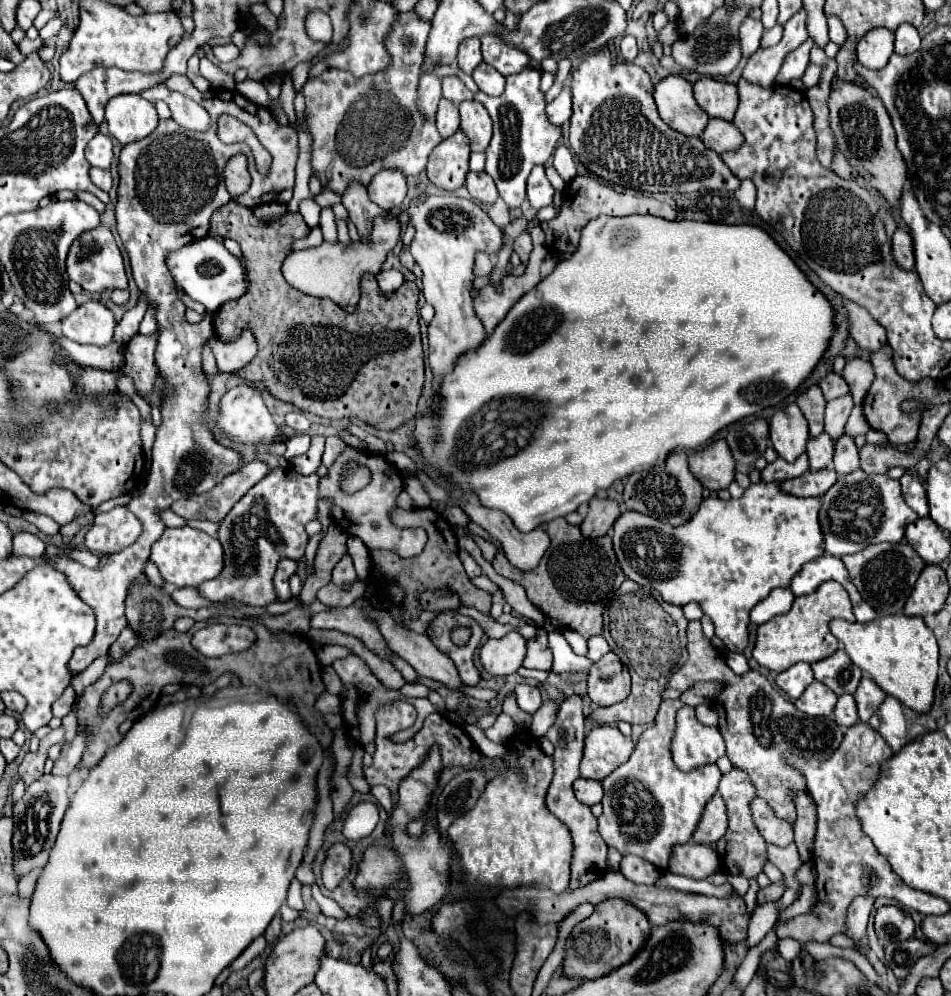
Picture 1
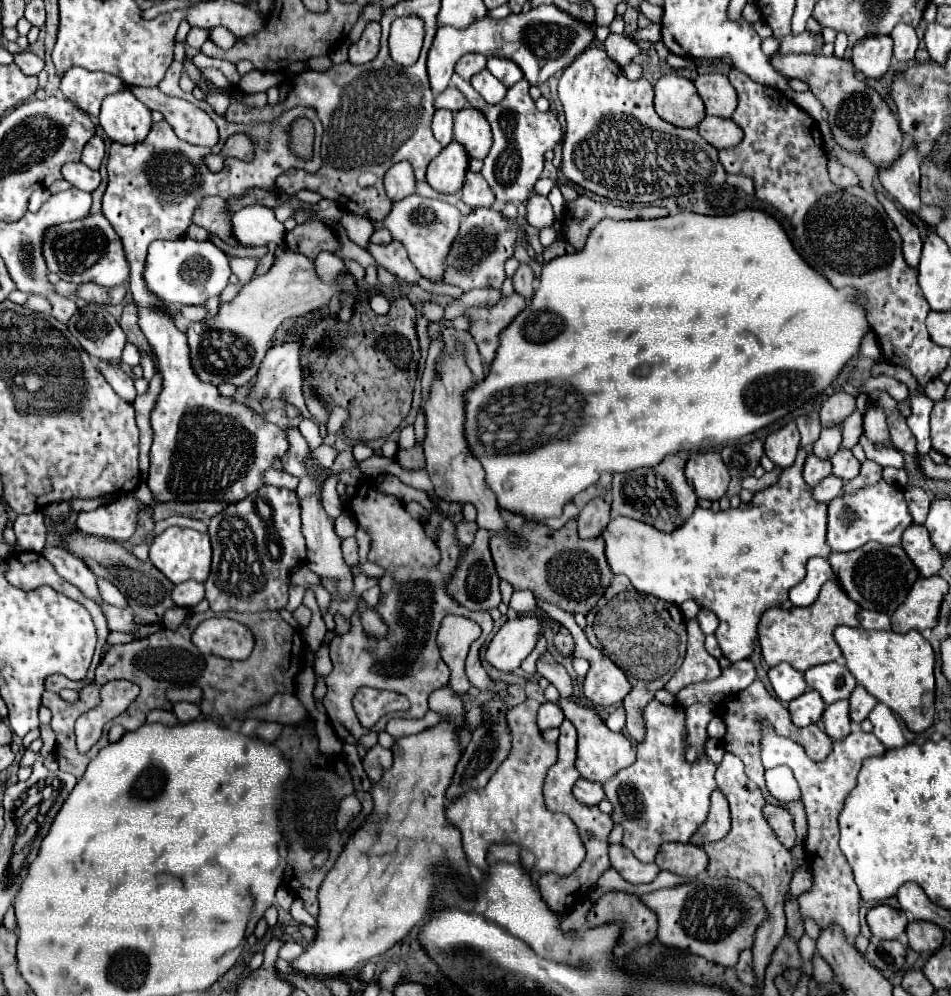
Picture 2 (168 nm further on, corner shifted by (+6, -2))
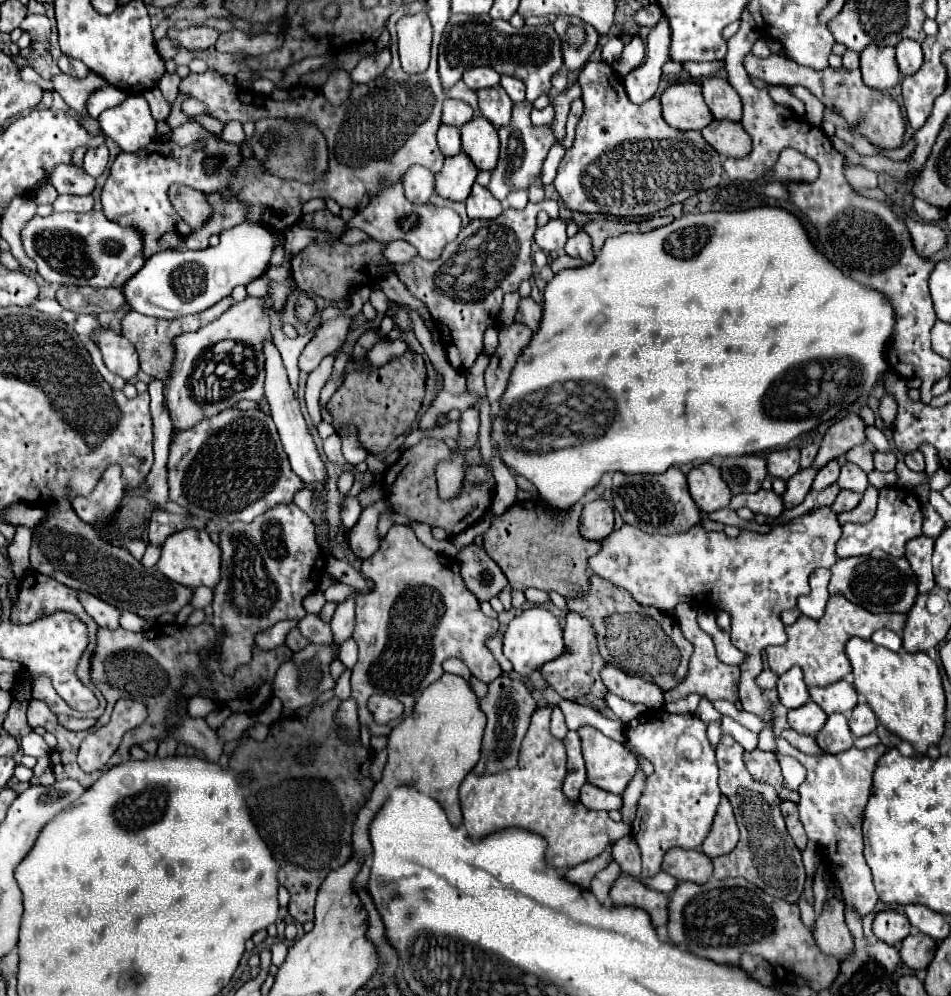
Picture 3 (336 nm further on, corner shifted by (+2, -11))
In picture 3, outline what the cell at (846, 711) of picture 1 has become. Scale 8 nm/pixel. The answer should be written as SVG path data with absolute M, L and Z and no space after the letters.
M843 713L831 715L815 739L817 739L817 745L821 749L825 749L827 753L847 751L853 747L853 741L855 741L855 737L851 735L851 729L849 729L847 715L843 715Z

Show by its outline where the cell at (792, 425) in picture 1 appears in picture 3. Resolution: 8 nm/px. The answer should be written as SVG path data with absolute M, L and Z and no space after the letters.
M787 447L771 451L767 455L767 471L771 477L779 477L783 481L791 479L799 471L799 449Z

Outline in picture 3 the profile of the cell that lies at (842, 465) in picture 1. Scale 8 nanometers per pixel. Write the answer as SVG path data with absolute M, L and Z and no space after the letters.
M845 463L841 467L841 475L837 479L837 485L841 489L849 489L849 491L855 491L855 493L863 493L869 485L867 481L867 473L859 467L855 467L855 463Z

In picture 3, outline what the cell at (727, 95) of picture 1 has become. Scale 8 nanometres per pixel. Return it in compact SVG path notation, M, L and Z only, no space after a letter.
M709 77L703 81L703 97L715 119L739 121L741 119L741 99L735 89L721 77Z

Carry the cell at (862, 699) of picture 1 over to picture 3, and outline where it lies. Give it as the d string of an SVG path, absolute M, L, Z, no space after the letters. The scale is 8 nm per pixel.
M867 703L863 705L857 705L851 715L849 715L849 727L853 731L855 737L861 737L861 735L869 735L875 731L877 727L877 717L875 713L871 711L871 707Z

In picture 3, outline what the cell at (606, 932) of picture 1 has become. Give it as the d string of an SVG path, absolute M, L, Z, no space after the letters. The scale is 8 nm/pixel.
M621 873L619 879L613 883L609 897L615 907L639 907L647 911L653 927L667 925L669 895L651 891L645 885L641 885L637 879L627 877L625 873Z

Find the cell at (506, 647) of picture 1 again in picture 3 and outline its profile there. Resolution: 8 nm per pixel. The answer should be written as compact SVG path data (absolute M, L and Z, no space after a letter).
M529 607L521 611L507 627L505 637L503 637L503 655L511 661L513 671L527 677L533 671L537 671L543 663L557 659L565 651L563 645L563 635L559 621L555 619L553 613L549 613L545 607Z

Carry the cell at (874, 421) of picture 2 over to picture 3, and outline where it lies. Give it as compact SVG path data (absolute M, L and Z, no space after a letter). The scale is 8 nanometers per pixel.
M865 441L865 443L861 443L859 447L853 447L853 449L847 453L847 461L859 465L865 473L869 473L869 471L873 471L871 459L873 459L873 453L875 453L875 451L877 451L875 445L873 445L871 441Z

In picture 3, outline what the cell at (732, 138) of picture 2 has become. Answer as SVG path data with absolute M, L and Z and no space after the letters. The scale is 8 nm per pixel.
M713 119L701 133L721 157L743 157L751 151L751 137L743 131L741 123Z

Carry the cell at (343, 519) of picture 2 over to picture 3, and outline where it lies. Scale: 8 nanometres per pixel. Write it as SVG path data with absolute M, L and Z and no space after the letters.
M345 495L343 501L341 501L341 521L343 521L343 525L347 529L353 529L355 523L359 521L359 515L361 515L359 501L353 495Z

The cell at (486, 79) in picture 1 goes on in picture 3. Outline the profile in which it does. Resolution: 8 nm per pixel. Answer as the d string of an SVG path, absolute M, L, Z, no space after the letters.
M501 85L479 89L477 95L479 95L479 109L483 117L487 117L495 127L509 123L513 103L511 99L507 99L507 93L503 91Z

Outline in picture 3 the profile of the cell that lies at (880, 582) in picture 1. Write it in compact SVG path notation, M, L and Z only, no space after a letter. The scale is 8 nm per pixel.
M875 549L869 555L837 559L831 567L829 593L843 595L871 613L907 613L917 597L917 579L905 557L897 559Z

